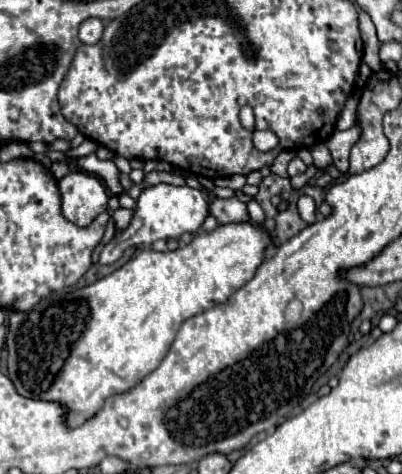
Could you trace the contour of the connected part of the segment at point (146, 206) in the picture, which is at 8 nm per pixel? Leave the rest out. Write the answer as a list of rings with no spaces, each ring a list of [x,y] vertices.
[[[168,183],[150,185],[138,197],[132,223],[124,231],[114,235],[114,239],[110,243],[104,245],[104,249],[100,253],[100,265],[118,261],[128,247],[152,245],[156,239],[170,239],[170,237],[176,239],[182,233],[196,233],[206,217],[208,217],[208,195],[202,193],[200,189],[192,189],[188,185],[176,187],[176,185],[168,185]]]

